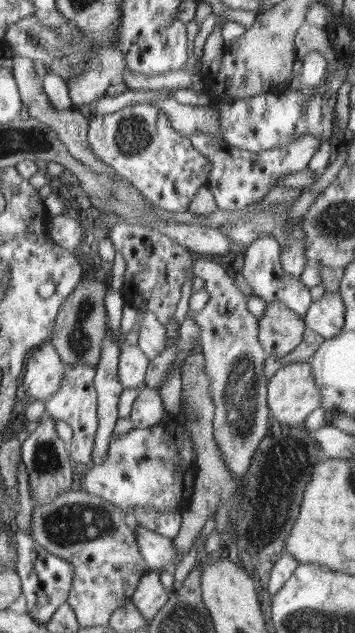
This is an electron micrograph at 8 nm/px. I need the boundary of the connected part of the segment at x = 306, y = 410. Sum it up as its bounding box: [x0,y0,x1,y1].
[268,362,322,429]

